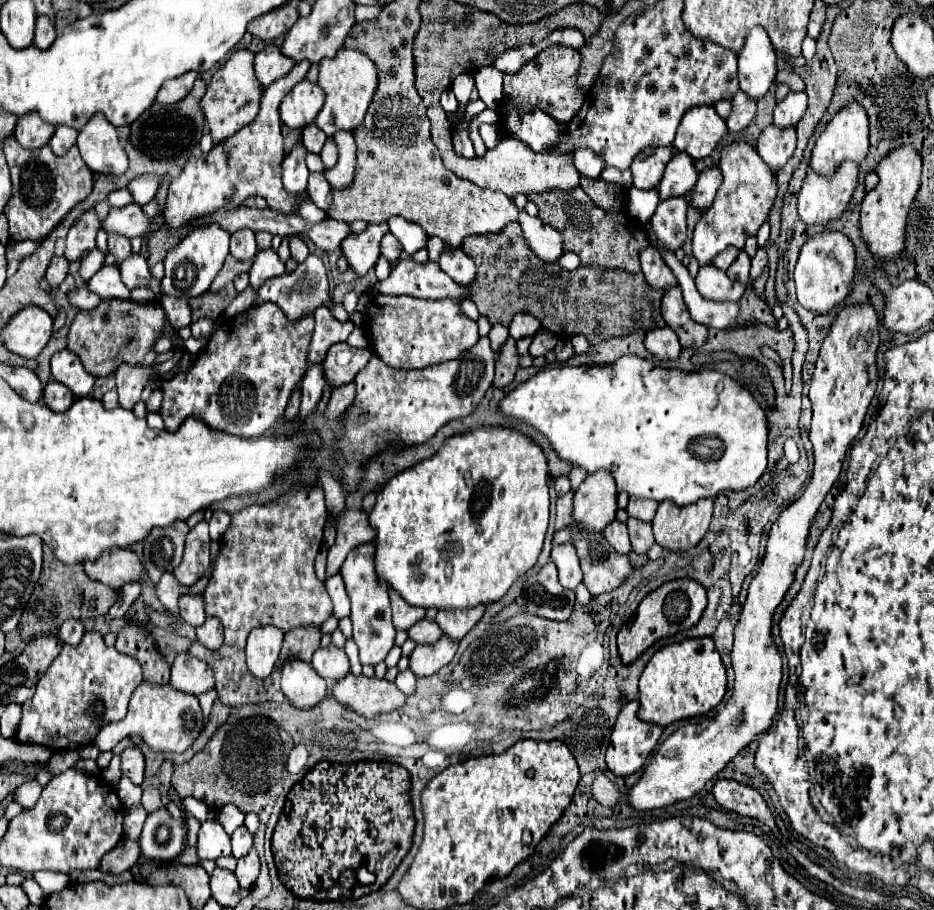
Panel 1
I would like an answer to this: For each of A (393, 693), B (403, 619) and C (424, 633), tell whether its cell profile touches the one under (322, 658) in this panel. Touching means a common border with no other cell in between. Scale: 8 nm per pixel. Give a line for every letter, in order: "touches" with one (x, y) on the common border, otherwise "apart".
A: touches (339, 679)
B: apart
C: apart

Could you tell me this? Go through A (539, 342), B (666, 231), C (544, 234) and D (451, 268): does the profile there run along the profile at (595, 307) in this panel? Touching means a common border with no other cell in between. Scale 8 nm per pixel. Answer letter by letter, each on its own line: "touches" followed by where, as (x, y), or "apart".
A: touches (550, 331)
B: apart
C: touches (531, 248)
D: touches (473, 261)

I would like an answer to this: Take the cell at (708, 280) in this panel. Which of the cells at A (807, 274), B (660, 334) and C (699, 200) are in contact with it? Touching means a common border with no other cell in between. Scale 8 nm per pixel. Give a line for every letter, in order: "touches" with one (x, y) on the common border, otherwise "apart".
A: apart
B: apart
C: apart

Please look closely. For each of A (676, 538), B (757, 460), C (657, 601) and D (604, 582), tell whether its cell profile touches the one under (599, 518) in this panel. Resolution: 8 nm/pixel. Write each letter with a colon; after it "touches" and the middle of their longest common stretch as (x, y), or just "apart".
A: apart
B: touches (612, 474)
C: apart
D: touches (588, 529)

